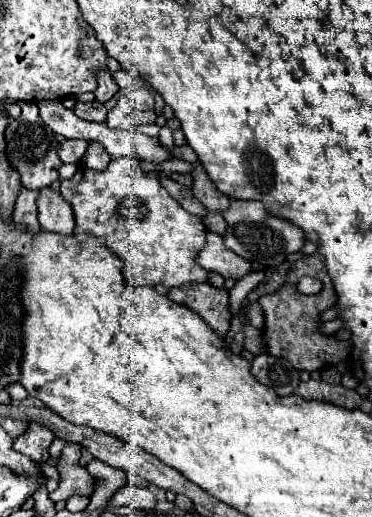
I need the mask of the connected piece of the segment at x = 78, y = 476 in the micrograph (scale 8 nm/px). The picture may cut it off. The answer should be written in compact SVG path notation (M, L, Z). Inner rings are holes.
M66 443L66 447L62 449L62 457L60 457L60 485L56 491L50 493L50 499L56 501L66 501L72 495L84 495L90 497L94 491L94 481L92 475L84 469L78 467L78 459L80 459L80 445L76 443Z

